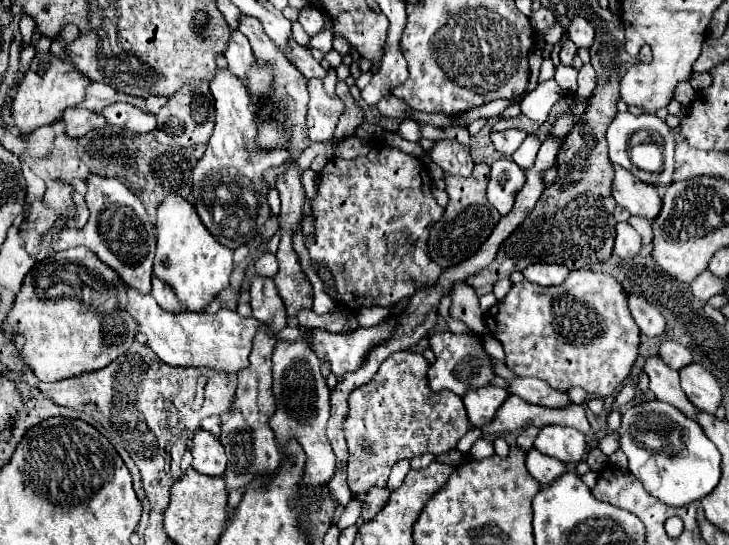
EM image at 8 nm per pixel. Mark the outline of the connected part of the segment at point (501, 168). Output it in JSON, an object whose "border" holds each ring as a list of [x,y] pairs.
{"border":[[[498,158],[496,162],[492,162],[488,200],[502,216],[514,206],[514,198],[522,190],[524,180],[524,170],[516,162],[508,158]]]}

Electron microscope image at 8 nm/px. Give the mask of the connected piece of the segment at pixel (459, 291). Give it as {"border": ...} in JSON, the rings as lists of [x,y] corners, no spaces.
{"border":[[[458,282],[452,288],[452,306],[450,306],[450,316],[462,320],[472,332],[476,334],[486,334],[486,322],[484,322],[484,314],[478,306],[478,296],[474,292],[472,286],[468,286],[466,282]]]}

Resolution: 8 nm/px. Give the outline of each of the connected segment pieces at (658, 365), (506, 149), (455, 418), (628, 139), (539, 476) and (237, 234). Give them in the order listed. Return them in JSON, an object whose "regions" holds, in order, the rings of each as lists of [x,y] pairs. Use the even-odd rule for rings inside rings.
{"regions":[[[[654,356],[650,360],[646,360],[644,364],[644,372],[650,378],[650,390],[654,392],[656,400],[666,402],[674,408],[678,408],[682,414],[686,414],[688,418],[696,420],[696,414],[700,412],[698,408],[694,408],[690,404],[690,400],[686,398],[686,394],[680,388],[680,380],[678,380],[678,372],[668,368],[660,356]]],[[[506,130],[504,134],[500,134],[500,132],[490,134],[494,150],[504,156],[512,156],[512,152],[524,142],[524,138],[526,138],[526,132],[522,132],[522,130]]],[[[404,350],[404,352],[394,352],[390,354],[382,364],[380,370],[372,376],[368,384],[362,388],[356,388],[350,394],[348,400],[348,416],[344,420],[344,436],[348,444],[348,486],[354,496],[364,496],[372,486],[384,488],[390,476],[392,466],[398,460],[410,460],[420,454],[442,454],[450,452],[456,448],[458,440],[472,430],[474,426],[470,424],[466,416],[466,408],[462,404],[462,398],[456,396],[454,392],[432,392],[426,384],[426,372],[428,372],[428,362],[422,354]]],[[[618,112],[616,118],[612,120],[610,128],[608,128],[606,138],[608,138],[608,158],[610,158],[612,164],[618,164],[618,166],[630,170],[638,180],[642,180],[646,184],[652,184],[656,188],[664,188],[664,186],[668,186],[672,182],[672,174],[674,174],[674,146],[676,146],[676,142],[674,142],[674,136],[672,136],[670,128],[666,126],[666,122],[660,120],[656,114],[640,114],[640,116],[634,116],[630,112]],[[642,142],[652,142],[652,144],[656,144],[664,152],[664,170],[658,176],[640,170],[630,160],[630,148],[634,144],[642,144]]],[[[532,448],[526,456],[526,466],[528,466],[528,472],[542,484],[542,486],[548,486],[552,484],[554,480],[558,480],[558,476],[566,474],[566,464],[562,464],[560,460],[552,458],[552,456],[546,456],[542,452],[538,452],[536,448]]],[[[216,70],[210,90],[214,96],[216,126],[204,156],[194,166],[192,196],[206,230],[218,238],[220,244],[234,250],[252,244],[270,218],[270,206],[266,202],[270,186],[264,180],[264,172],[284,164],[291,156],[287,150],[264,150],[256,146],[254,112],[250,110],[250,96],[242,80],[228,70]]]]}

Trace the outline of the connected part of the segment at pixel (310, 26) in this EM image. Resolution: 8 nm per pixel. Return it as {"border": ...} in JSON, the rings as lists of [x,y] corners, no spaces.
{"border":[[[312,4],[304,6],[298,14],[298,22],[302,24],[302,28],[310,34],[310,36],[316,36],[318,32],[322,32],[324,28],[324,16],[318,8],[314,8]]]}

